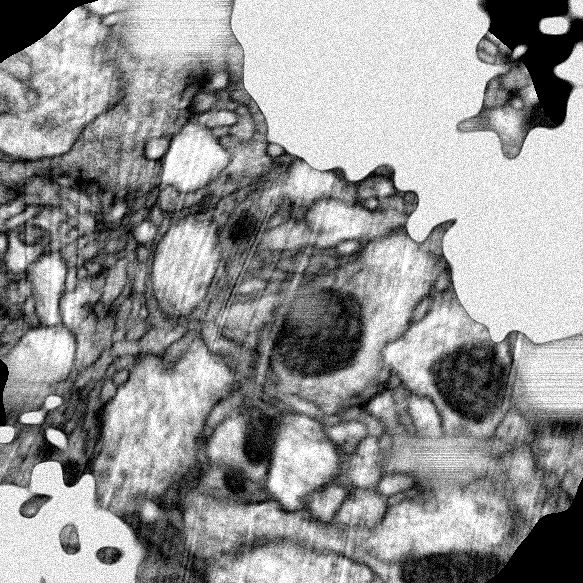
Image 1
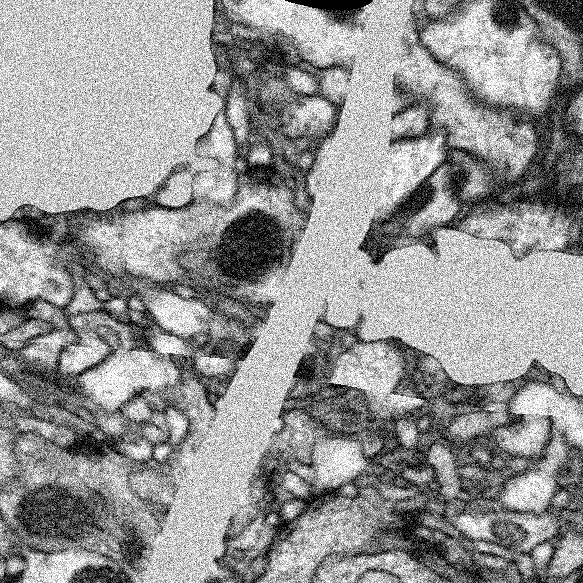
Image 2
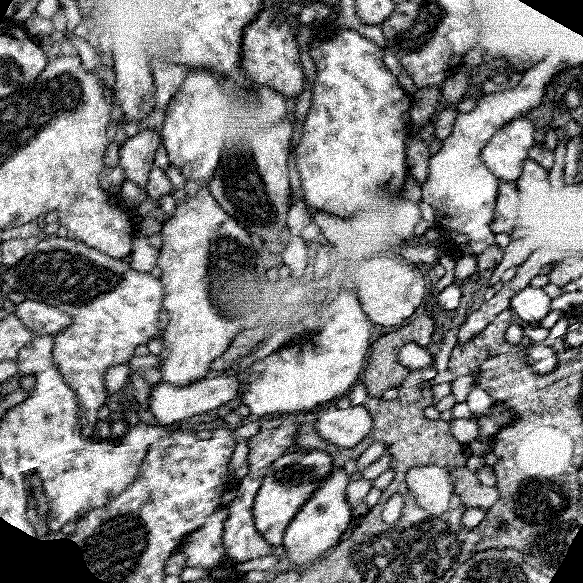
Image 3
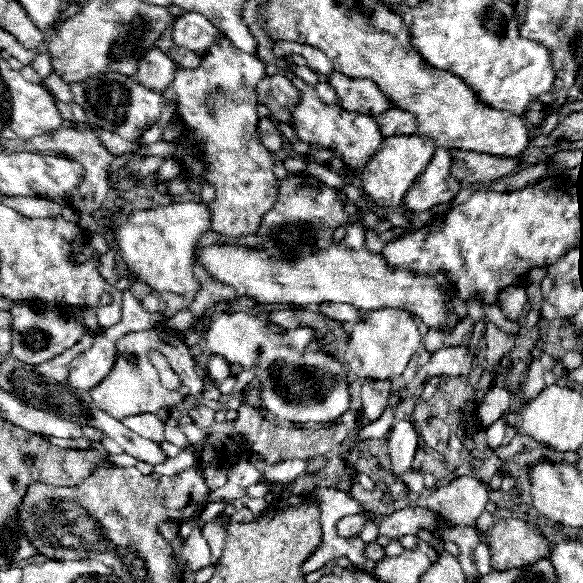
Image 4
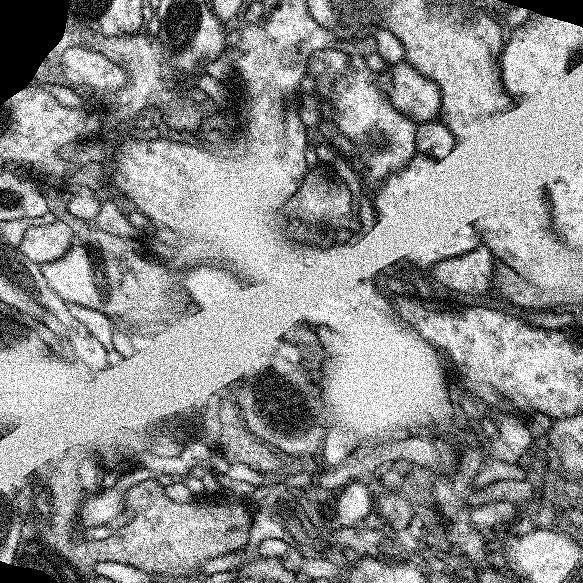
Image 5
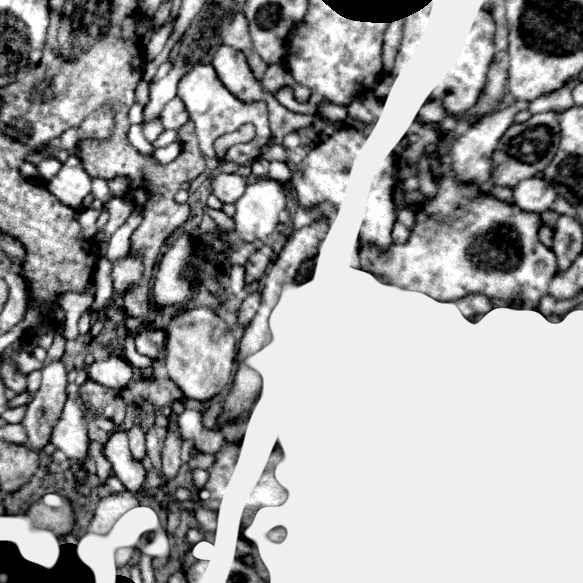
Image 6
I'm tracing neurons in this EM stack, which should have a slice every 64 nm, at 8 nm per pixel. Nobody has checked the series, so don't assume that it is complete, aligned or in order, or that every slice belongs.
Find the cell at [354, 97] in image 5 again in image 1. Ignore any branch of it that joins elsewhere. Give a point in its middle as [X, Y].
[364, 474]

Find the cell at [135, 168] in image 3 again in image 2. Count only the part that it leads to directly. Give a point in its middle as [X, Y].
[276, 95]

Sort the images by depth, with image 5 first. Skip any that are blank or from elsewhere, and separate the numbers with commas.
5, 4, 6, 2, 1, 3

